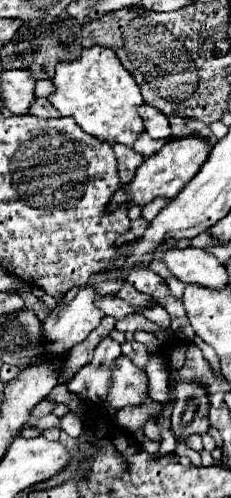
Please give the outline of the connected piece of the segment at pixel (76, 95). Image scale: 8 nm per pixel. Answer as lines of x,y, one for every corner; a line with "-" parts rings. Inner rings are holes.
92,47
84,49
82,57
72,63
58,63
56,75
52,79
56,85
56,93
50,95
50,103
66,117
74,117
76,123
90,133
92,137
108,143
108,145
126,145
132,147
144,131
142,117
138,107
144,105
142,93
134,81
134,77
122,67
116,53
108,47

